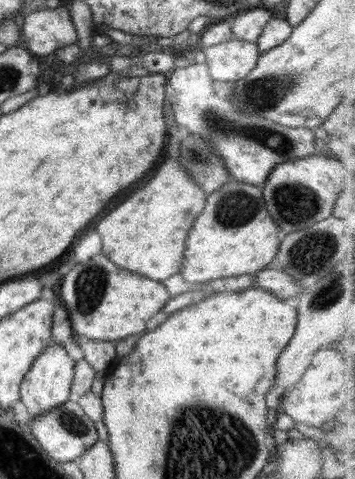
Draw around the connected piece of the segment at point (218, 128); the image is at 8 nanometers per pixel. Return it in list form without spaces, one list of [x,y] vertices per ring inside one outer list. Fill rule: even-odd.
[[[191,60],[184,68],[176,67],[168,83],[174,90],[171,103],[173,120],[187,128],[189,136],[201,136],[225,163],[232,179],[263,190],[269,173],[282,162],[291,162],[317,153],[325,141],[319,130],[291,128],[269,119],[241,114],[229,100],[236,82],[221,82],[211,78],[208,66]]]

